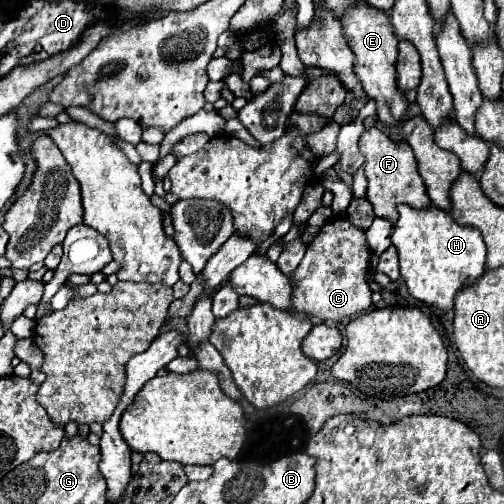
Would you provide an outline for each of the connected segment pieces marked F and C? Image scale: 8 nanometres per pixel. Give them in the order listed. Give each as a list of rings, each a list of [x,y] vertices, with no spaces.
[[[374,125],[362,133],[360,151],[366,157],[366,163],[364,163],[364,171],[368,177],[366,199],[374,205],[374,213],[378,217],[390,219],[394,223],[398,219],[396,205],[406,203],[406,205],[416,207],[416,209],[430,205],[430,197],[426,193],[426,187],[424,187],[420,173],[418,173],[418,163],[416,163],[414,151],[406,141],[402,141],[402,139],[394,141],[390,137],[390,133],[386,133]]]
[[[334,217],[320,229],[316,239],[308,245],[302,263],[292,273],[294,311],[304,313],[310,319],[322,319],[324,323],[350,319],[372,305],[370,277],[370,247],[366,233],[354,227],[346,217]]]

